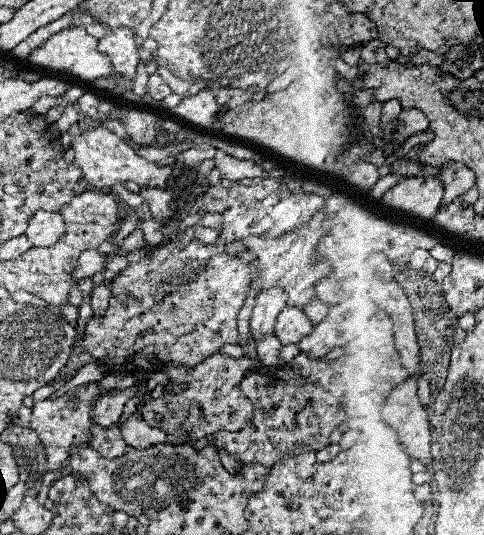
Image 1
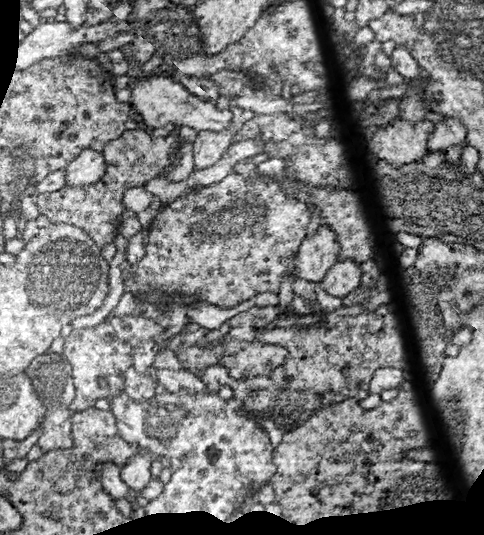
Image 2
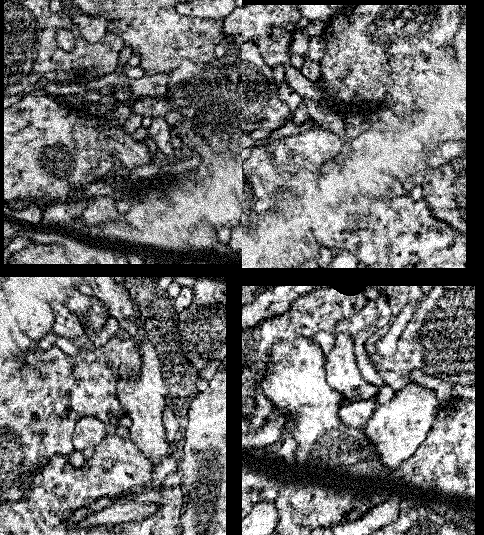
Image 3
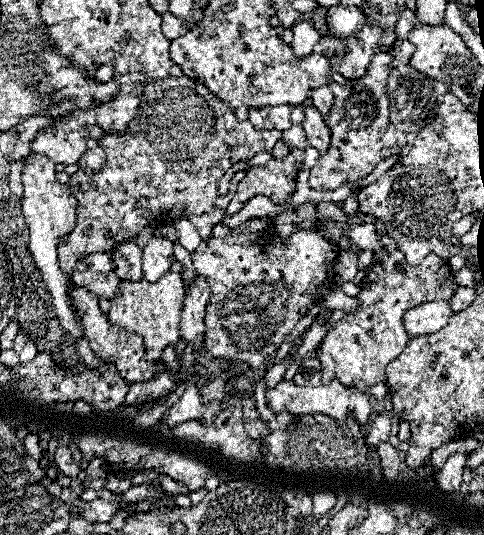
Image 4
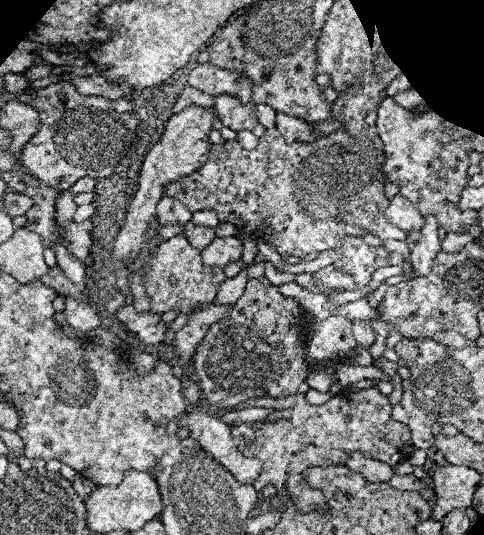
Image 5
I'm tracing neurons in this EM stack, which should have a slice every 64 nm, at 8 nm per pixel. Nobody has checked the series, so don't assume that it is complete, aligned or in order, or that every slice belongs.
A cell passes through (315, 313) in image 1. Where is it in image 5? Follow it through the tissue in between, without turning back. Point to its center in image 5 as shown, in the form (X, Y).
(199, 236)

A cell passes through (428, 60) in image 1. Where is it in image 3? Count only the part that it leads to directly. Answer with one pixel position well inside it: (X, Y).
(150, 85)

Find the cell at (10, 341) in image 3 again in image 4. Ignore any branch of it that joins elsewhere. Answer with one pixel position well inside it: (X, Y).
(187, 236)

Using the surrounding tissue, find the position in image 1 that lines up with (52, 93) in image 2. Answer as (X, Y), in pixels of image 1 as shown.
(5, 158)

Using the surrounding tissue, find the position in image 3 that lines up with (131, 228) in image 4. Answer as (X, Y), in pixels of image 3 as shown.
(61, 351)

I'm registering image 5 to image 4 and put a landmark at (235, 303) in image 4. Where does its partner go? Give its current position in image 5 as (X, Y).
(244, 340)

